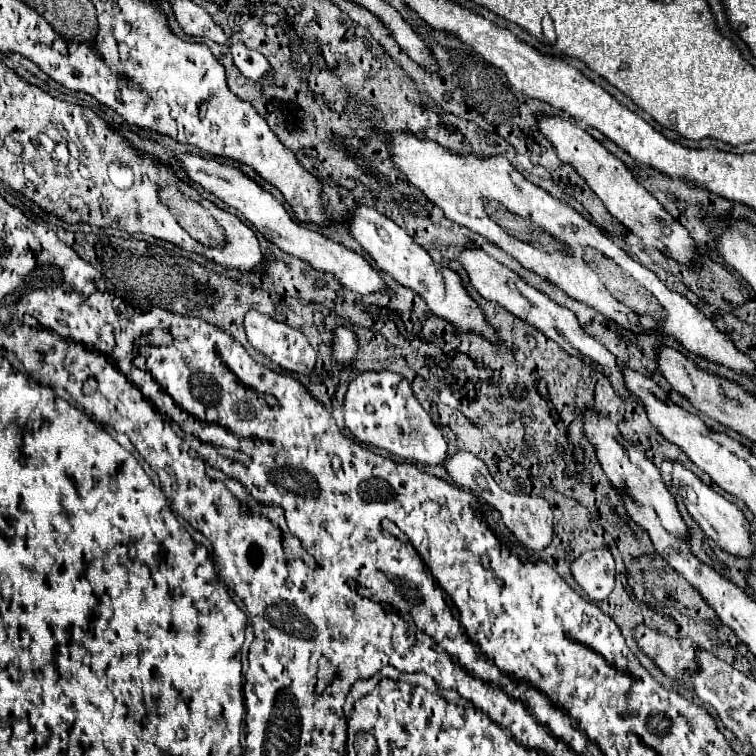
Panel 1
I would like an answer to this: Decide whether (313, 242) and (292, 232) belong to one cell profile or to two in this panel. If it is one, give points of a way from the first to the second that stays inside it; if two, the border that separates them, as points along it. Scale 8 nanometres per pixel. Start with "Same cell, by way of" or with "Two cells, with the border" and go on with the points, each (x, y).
Same cell, by way of (301, 242)

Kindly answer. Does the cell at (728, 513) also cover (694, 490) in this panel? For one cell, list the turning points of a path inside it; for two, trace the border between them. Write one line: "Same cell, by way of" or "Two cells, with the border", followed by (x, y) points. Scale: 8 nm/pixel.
Same cell, by way of (712, 502)

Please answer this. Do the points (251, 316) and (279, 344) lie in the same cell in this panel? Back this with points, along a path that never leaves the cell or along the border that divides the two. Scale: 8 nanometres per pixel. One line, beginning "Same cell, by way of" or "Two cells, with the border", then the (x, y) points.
Same cell, by way of (262, 329)

